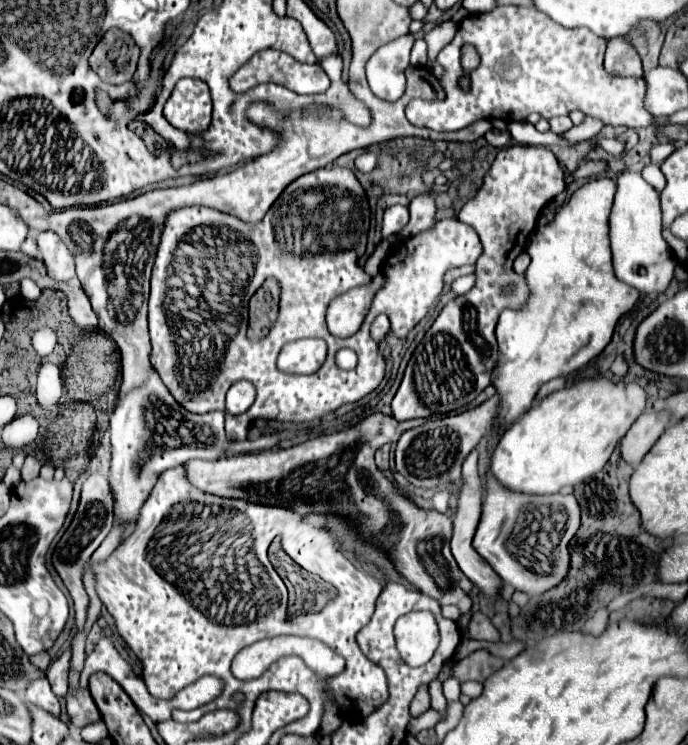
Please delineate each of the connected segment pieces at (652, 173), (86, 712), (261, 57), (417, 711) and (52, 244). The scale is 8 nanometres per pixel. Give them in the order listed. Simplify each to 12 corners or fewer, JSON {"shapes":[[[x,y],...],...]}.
{"shapes":[[[648,164],[642,176],[656,192],[666,186],[660,166]],[[70,678],[66,700],[76,728],[100,720],[90,692],[78,690],[78,678]],[[256,52],[232,78],[234,92],[262,82],[298,94],[330,86],[316,64],[301,64],[287,53]],[[422,686],[412,702],[412,714],[420,716],[430,708],[428,688]],[[56,232],[38,234],[38,248],[54,280],[76,278],[70,248]]]}

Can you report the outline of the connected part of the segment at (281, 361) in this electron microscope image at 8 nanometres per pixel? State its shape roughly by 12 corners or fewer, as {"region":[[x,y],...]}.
{"region":[[324,340],[282,348],[278,368],[312,374],[326,358]]}

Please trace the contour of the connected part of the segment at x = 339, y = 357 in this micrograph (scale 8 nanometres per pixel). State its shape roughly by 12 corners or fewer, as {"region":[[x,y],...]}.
{"region":[[342,348],[336,354],[336,366],[352,370],[356,366],[356,352]]}

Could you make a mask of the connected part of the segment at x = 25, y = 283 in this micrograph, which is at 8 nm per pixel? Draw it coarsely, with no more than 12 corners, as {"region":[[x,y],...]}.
{"region":[[30,278],[22,280],[22,296],[36,300],[40,290]]}

